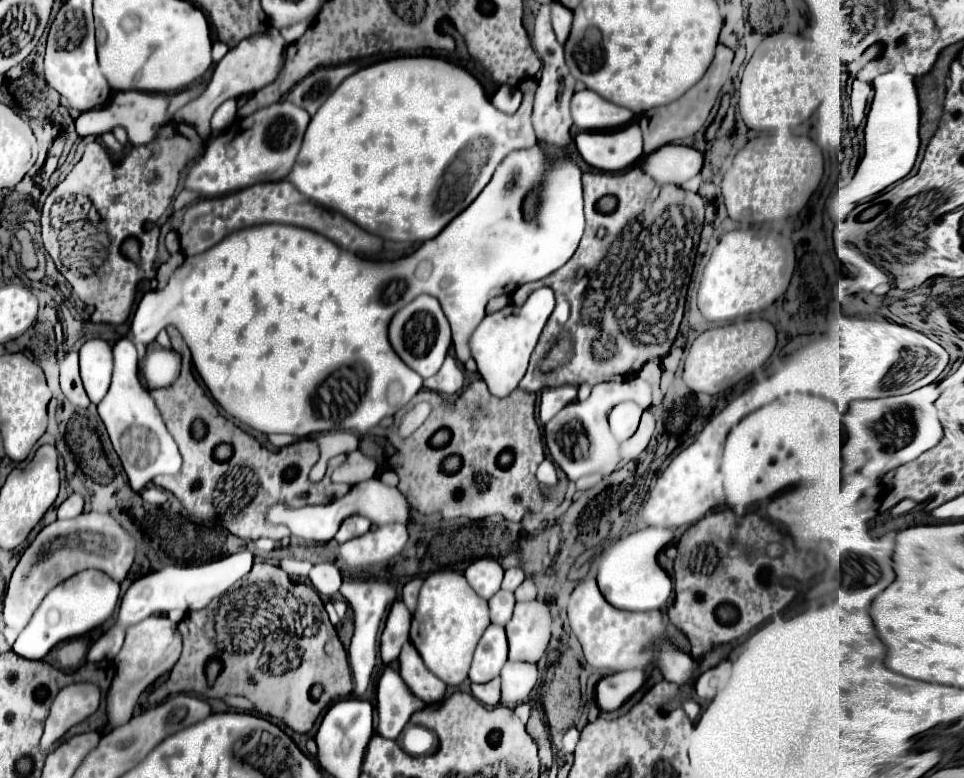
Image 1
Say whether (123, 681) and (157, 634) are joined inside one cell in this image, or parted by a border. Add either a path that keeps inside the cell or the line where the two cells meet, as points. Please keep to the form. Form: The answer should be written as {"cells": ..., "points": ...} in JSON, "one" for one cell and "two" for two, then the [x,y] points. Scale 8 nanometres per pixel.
{"cells":"one","points":[[149,663]]}

